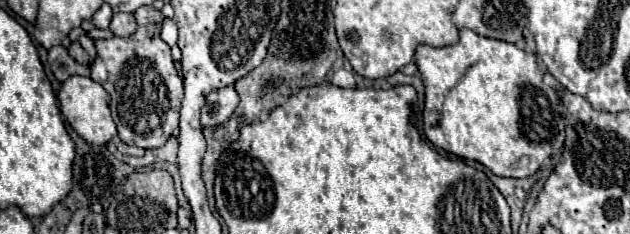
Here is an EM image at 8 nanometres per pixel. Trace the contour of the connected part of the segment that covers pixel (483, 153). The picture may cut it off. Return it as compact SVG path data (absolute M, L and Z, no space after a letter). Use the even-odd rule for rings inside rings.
M460 29L460 41L452 47L416 47L416 65L426 89L424 135L428 141L462 159L478 161L500 177L534 175L542 161L552 155L552 143L558 137L560 99L558 93L542 81L542 71L534 53L518 49L514 43L480 37L470 29Z

